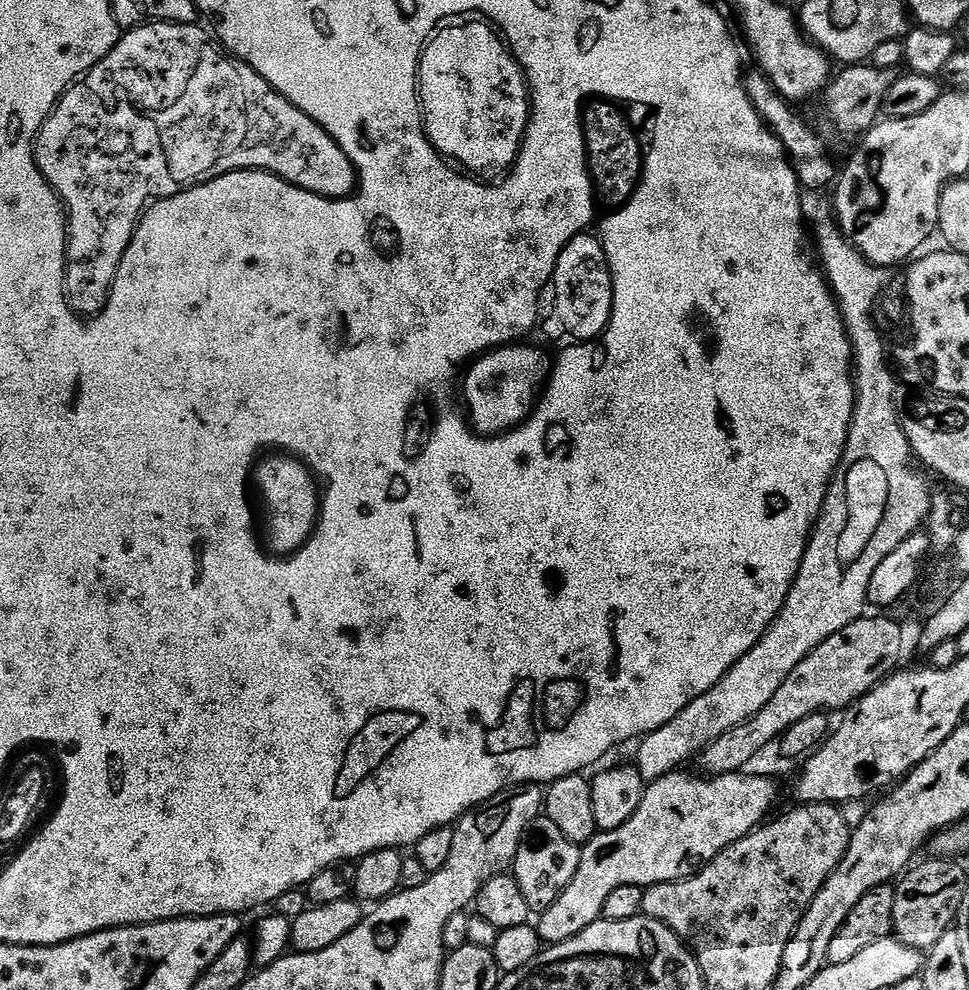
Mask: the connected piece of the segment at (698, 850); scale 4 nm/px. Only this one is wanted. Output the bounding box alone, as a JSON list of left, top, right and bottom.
[535,770,776,945]

